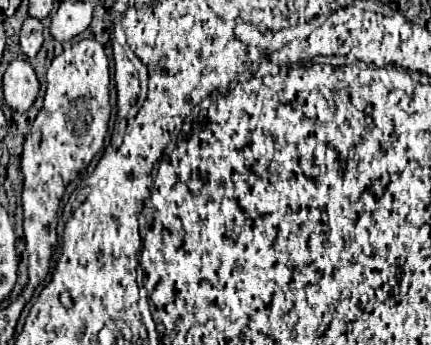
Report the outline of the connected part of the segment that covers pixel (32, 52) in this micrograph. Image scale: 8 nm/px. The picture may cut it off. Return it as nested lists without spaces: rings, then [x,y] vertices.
[[[26,18],[20,30],[20,50],[28,58],[34,58],[42,46],[42,40],[42,22],[36,18]]]

